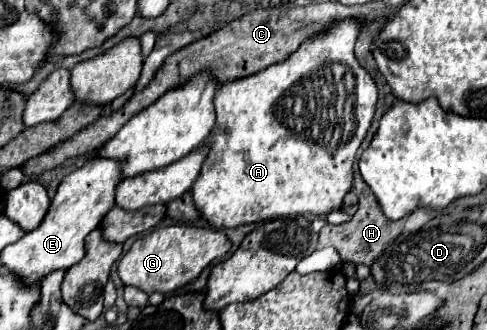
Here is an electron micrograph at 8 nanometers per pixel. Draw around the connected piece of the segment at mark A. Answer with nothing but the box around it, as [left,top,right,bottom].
[190,19,378,229]

